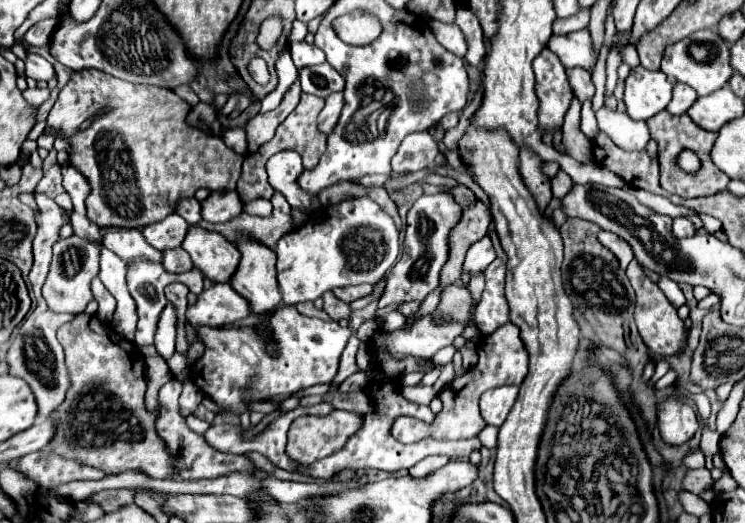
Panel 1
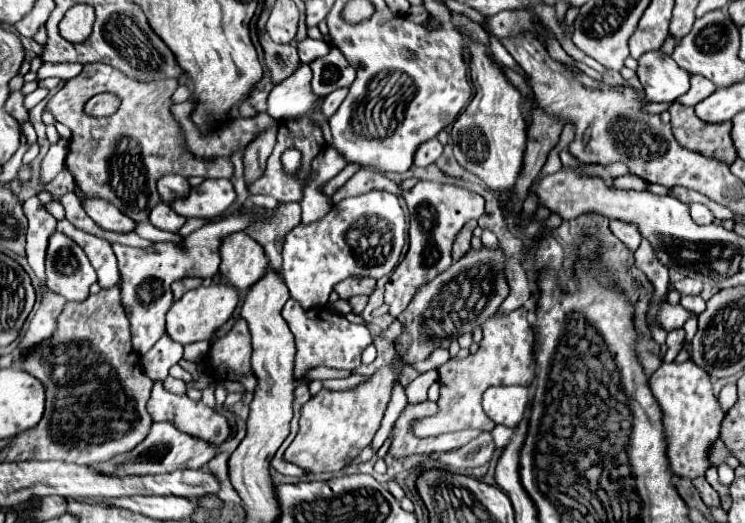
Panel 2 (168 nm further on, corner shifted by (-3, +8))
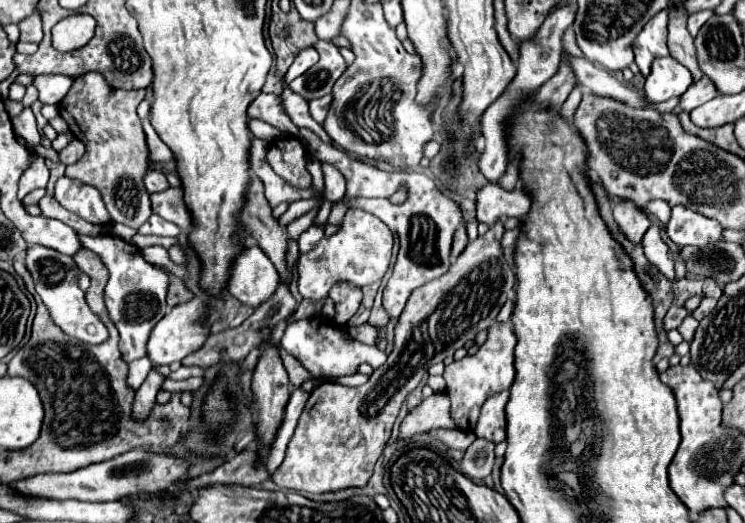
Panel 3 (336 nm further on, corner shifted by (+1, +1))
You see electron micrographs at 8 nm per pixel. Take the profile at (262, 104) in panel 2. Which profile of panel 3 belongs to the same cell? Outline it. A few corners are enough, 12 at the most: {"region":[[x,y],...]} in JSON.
{"region":[[261,93],[248,107],[249,118],[296,135],[298,127],[283,111],[281,97]]}

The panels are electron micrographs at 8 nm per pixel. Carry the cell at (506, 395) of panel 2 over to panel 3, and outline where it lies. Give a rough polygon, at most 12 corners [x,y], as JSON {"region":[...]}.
{"region":[[508,391],[482,405],[474,429],[478,439],[500,443],[506,439],[504,405]]}

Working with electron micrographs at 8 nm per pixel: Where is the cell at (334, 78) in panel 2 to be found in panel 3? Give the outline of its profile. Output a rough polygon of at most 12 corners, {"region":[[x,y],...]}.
{"region":[[318,41],[320,61],[288,85],[308,101],[328,95],[346,69],[334,43]]}

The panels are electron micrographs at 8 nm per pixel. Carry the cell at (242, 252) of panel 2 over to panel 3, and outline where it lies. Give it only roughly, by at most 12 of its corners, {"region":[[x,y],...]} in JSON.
{"region":[[246,247],[234,261],[228,291],[258,307],[274,295],[276,267]]}

